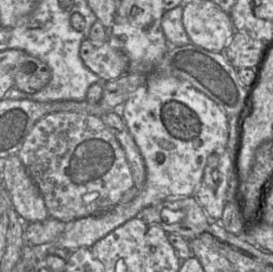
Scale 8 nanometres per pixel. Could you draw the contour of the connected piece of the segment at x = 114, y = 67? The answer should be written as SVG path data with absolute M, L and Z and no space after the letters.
M85 39L82 41L79 54L85 66L103 81L115 80L127 73L127 56L113 48L108 41L101 46L95 46L90 40Z

